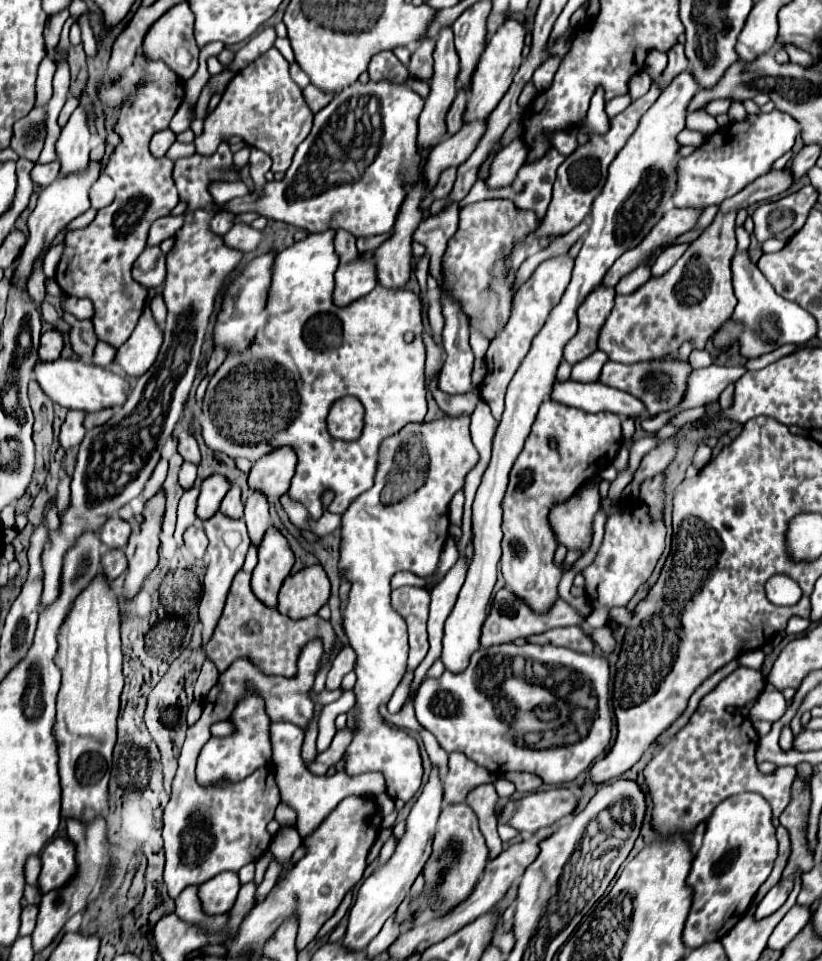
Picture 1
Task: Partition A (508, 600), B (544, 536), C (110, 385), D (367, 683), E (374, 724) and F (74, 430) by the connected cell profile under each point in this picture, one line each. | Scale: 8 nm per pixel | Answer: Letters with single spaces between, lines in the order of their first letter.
A
B
C
D E
F

